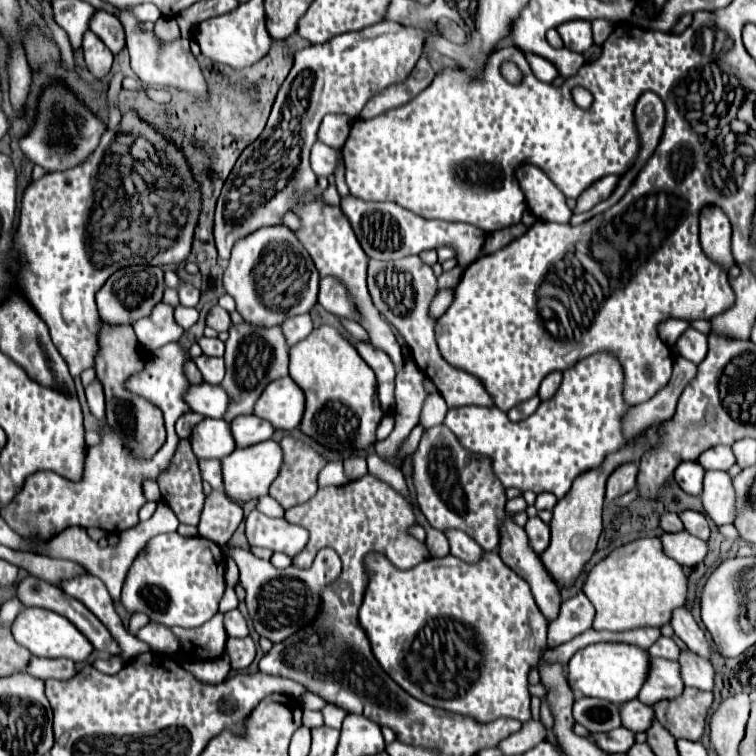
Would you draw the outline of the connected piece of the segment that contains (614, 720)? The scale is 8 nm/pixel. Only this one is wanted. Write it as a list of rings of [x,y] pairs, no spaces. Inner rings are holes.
[[[593,697],[575,699],[573,719],[575,723],[583,725],[589,733],[607,733],[611,729],[621,727],[619,705],[613,705],[601,699],[593,699]]]

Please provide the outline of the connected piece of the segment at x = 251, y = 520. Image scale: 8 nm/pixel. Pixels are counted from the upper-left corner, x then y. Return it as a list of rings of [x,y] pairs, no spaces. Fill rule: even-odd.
[[[253,509],[245,519],[245,537],[249,547],[265,547],[295,557],[307,545],[309,533],[299,525],[267,517]]]

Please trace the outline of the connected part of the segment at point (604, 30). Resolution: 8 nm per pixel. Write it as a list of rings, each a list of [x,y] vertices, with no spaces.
[[[595,19],[591,23],[591,27],[593,27],[593,41],[595,41],[595,45],[603,45],[603,41],[613,31],[613,23],[611,21],[605,21],[605,19]]]

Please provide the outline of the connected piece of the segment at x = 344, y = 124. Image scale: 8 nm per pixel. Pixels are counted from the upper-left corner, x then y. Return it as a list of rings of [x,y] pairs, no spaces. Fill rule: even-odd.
[[[327,115],[319,127],[319,141],[333,149],[341,149],[347,133],[349,133],[351,119],[347,115]]]

